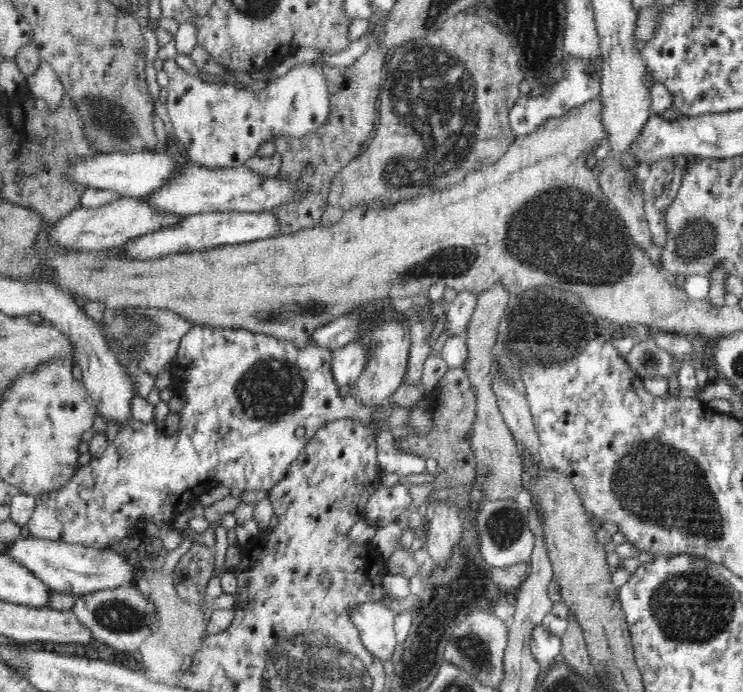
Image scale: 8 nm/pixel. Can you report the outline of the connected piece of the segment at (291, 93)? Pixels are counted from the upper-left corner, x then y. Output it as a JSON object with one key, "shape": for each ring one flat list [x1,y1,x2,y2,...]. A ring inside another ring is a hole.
{"shape":[[174,59,163,61,163,70,168,75,166,86,166,110,174,135,182,145,188,161,206,168,228,168,243,166,244,162,257,156,260,146,276,142,278,138,302,139,315,127,322,126,330,111,330,93,320,67,295,66,286,74,267,83,264,90,254,92,246,87,236,87,231,83,206,82,192,72,186,72]]}

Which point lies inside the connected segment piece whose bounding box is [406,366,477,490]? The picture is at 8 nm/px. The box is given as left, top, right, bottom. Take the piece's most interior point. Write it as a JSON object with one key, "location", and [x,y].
{"location":[453,401]}

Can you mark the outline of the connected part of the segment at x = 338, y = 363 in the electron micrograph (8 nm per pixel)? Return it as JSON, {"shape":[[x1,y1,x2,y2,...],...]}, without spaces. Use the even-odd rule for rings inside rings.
{"shape":[[352,341,346,346,332,350,332,355,333,378,336,379,338,386,351,388,368,363,367,346,359,341]]}

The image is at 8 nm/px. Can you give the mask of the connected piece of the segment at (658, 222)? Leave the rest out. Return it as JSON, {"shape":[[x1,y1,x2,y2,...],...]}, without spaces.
{"shape":[[673,158,652,164,650,176,642,182,643,209,648,221,653,242,663,246,662,212,667,210,676,198,682,179,682,168,679,168]]}

